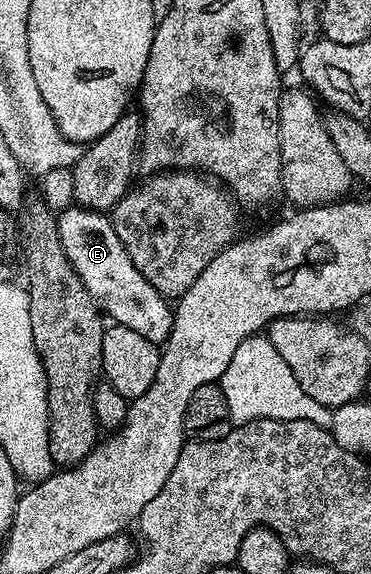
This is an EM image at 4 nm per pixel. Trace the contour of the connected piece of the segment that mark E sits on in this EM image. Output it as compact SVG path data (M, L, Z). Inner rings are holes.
M72 205L57 215L57 228L67 261L73 266L79 281L83 281L102 316L127 329L135 329L135 333L147 337L147 341L164 344L171 333L174 308L170 300L158 293L147 277L135 269L131 257L127 257L127 249L123 249L123 241L119 241L115 233L112 218L100 211Z

